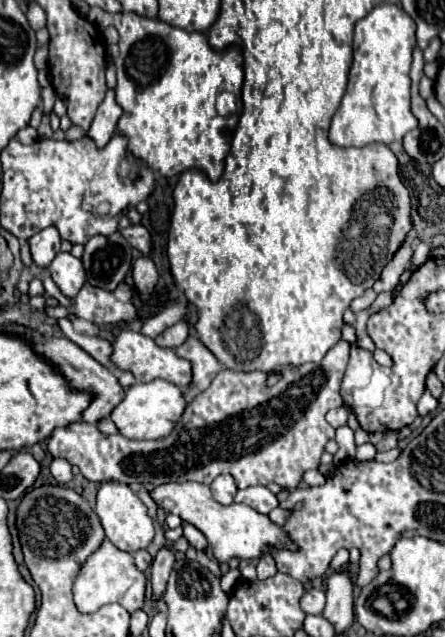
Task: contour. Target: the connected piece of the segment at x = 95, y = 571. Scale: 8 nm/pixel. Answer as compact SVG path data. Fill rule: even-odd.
M105 538L103 544L85 560L85 564L81 564L73 582L73 596L77 608L85 614L91 614L103 604L111 602L121 604L127 608L127 612L135 612L143 606L145 600L145 574L135 568L133 556L129 552L119 550Z

